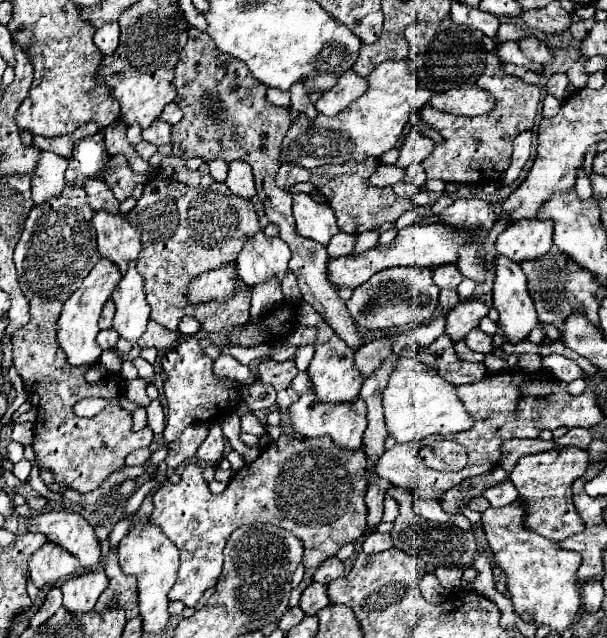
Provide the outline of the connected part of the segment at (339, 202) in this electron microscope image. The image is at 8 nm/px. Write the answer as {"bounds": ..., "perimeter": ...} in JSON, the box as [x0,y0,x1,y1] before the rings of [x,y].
{"bounds":[276,157,414,235],"perimeter":[[[368,157],[362,163],[350,161],[350,163],[344,163],[344,165],[324,165],[324,167],[318,167],[318,169],[304,169],[300,165],[284,163],[280,167],[278,175],[276,175],[276,185],[286,189],[286,191],[288,191],[288,187],[292,187],[296,183],[302,183],[302,181],[308,181],[308,183],[316,185],[318,191],[332,205],[332,209],[336,213],[336,219],[338,219],[338,227],[344,233],[360,235],[360,233],[366,233],[366,231],[374,231],[384,223],[394,223],[400,215],[414,209],[412,201],[408,197],[394,195],[392,187],[374,187],[374,185],[368,183],[370,175],[376,169],[376,163],[378,163],[378,159],[374,159],[374,157]]]}

